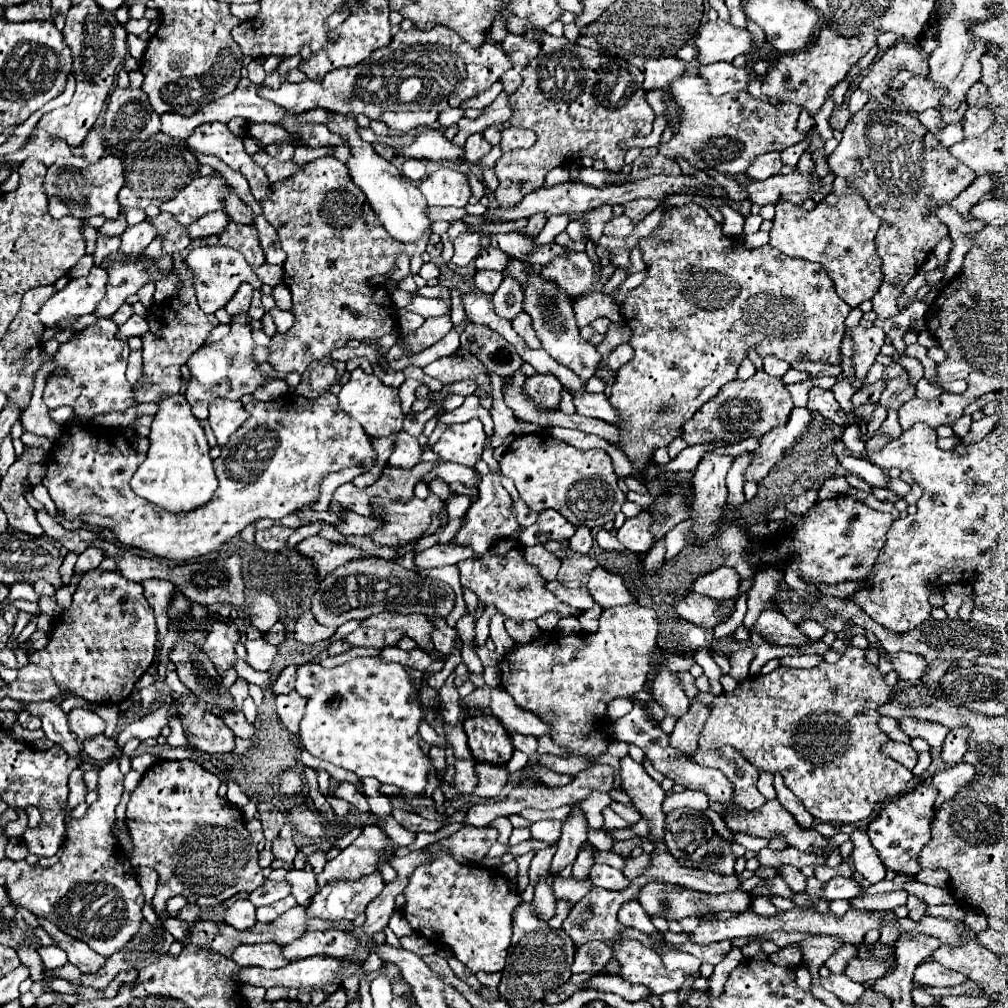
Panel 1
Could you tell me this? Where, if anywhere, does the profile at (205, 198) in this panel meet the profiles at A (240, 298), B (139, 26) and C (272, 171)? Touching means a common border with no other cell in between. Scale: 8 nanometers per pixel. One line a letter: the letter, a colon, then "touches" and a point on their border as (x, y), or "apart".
A: apart
B: apart
C: apart

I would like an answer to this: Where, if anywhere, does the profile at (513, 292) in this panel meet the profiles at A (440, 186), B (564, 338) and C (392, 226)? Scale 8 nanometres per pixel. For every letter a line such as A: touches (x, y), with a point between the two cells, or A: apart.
A: apart
B: touches (519, 286)
C: apart

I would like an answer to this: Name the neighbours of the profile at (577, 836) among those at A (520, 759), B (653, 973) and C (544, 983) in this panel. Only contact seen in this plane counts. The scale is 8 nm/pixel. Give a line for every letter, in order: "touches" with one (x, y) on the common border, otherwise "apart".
A: apart
B: apart
C: touches (552, 856)

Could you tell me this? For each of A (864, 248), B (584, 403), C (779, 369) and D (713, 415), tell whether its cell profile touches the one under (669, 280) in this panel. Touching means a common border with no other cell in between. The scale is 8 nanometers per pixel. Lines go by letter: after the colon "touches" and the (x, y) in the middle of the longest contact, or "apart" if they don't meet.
A: touches (817, 264)
B: touches (616, 409)
C: touches (777, 357)
D: touches (704, 404)

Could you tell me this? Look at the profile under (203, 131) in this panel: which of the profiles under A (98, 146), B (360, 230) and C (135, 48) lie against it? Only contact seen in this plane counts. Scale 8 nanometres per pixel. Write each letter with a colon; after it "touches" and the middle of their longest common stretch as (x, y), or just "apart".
A: apart
B: touches (271, 195)
C: apart

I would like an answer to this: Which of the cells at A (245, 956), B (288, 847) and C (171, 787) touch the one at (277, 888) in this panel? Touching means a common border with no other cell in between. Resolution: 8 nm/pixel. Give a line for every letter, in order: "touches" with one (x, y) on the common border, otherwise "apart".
A: apart
B: apart
C: touches (258, 886)

